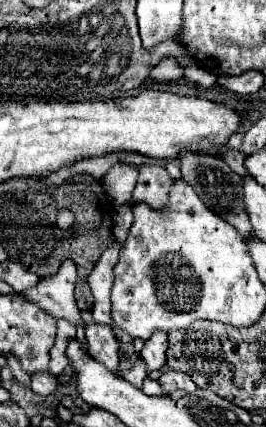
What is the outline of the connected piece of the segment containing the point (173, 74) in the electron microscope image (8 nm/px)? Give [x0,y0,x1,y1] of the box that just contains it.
[151,59,183,81]

